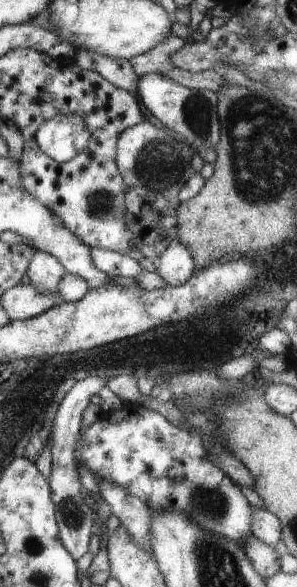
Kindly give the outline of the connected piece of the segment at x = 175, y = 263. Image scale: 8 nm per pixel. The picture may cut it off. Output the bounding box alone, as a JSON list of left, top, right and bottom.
[155,241,198,287]

